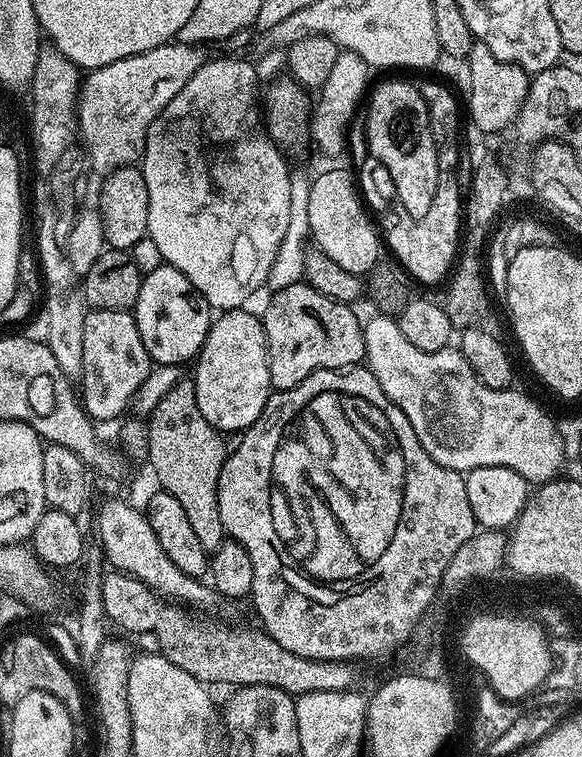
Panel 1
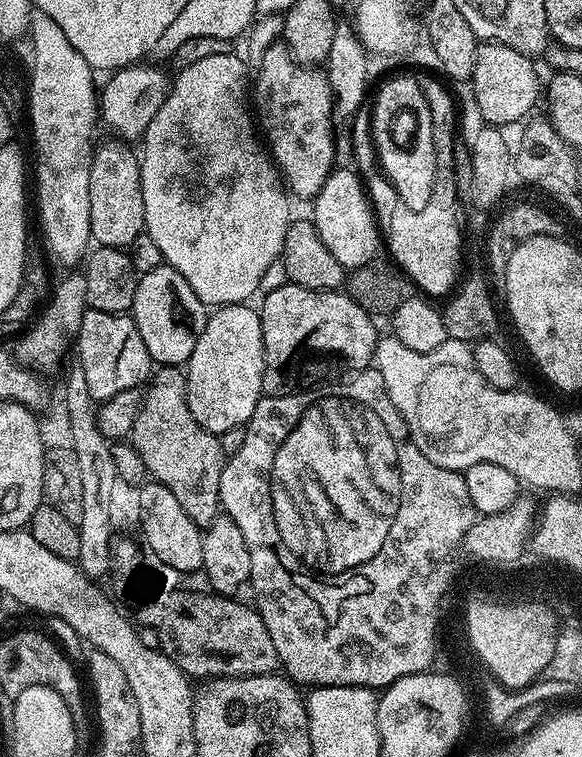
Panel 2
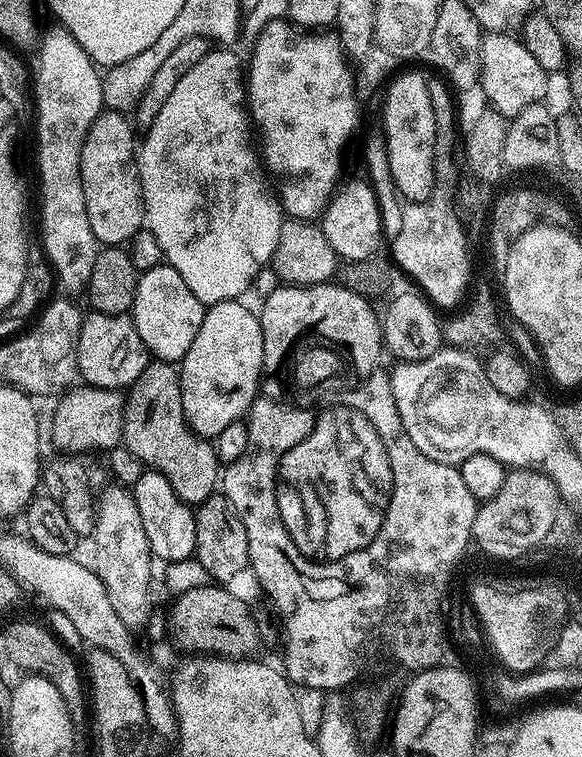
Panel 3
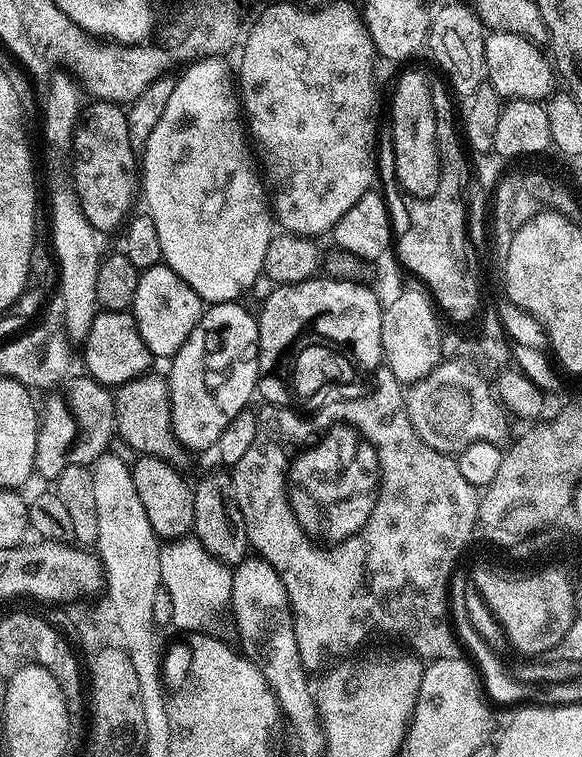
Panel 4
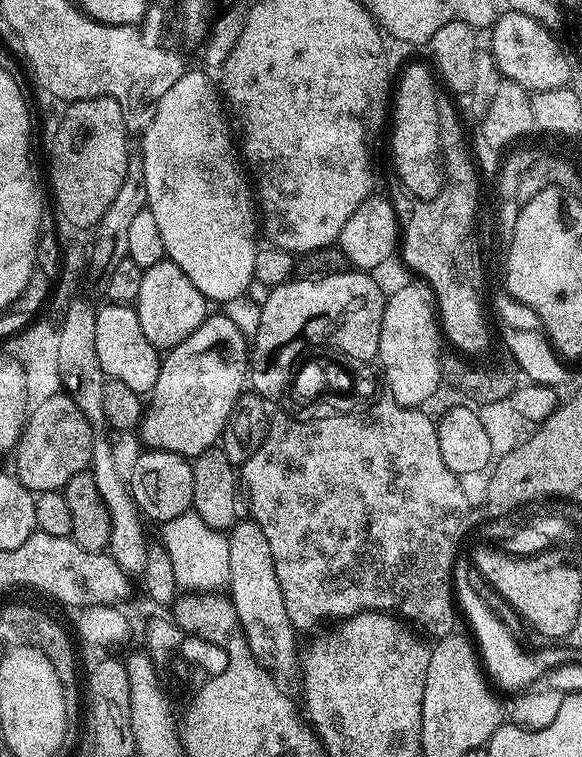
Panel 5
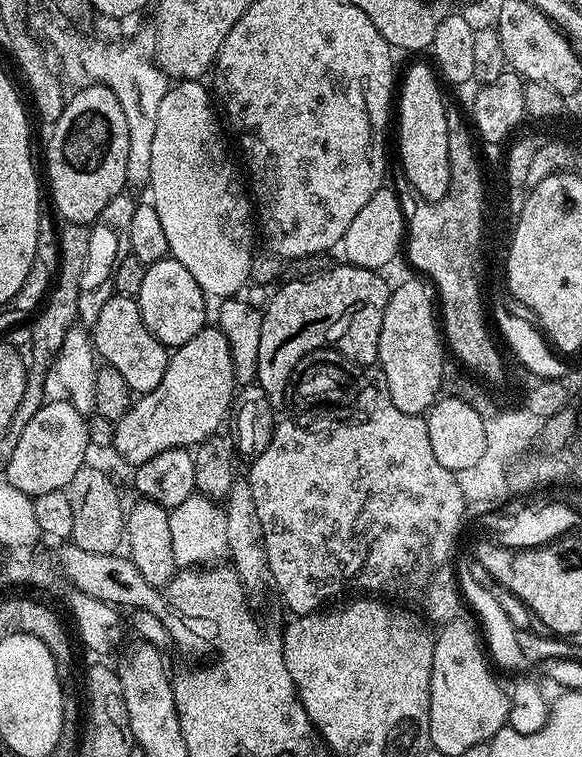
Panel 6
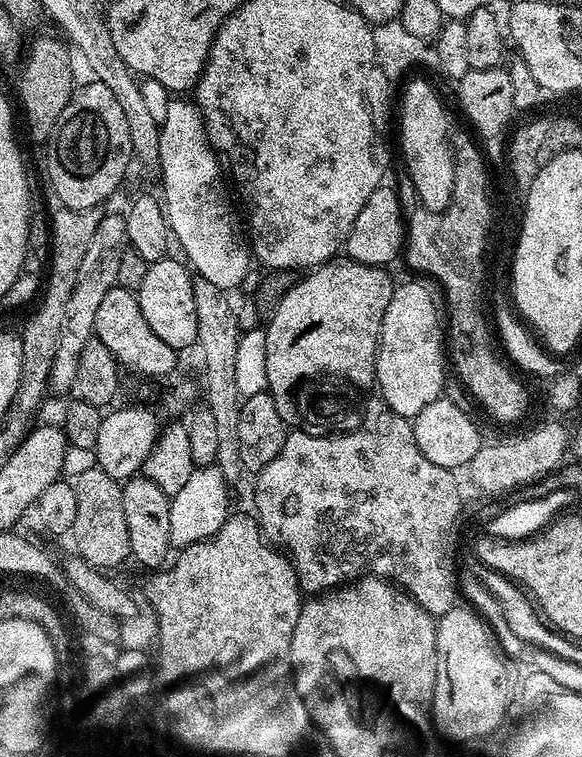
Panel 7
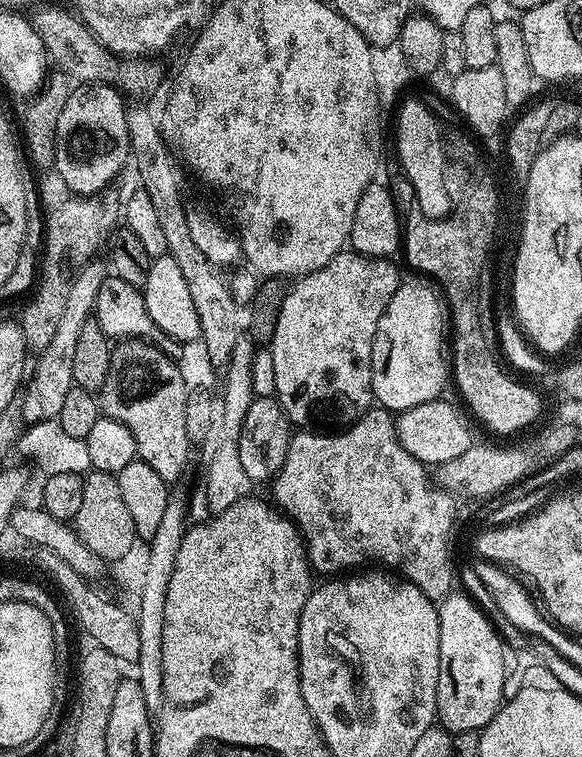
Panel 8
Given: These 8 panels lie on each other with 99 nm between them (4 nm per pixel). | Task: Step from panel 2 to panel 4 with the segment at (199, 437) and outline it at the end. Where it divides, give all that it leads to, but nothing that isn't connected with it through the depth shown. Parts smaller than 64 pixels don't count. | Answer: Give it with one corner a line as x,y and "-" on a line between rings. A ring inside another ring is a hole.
145,374
119,385
114,392
115,435
121,436
136,454
153,456
179,465
182,449
172,433
172,411
168,397
168,381
163,375

